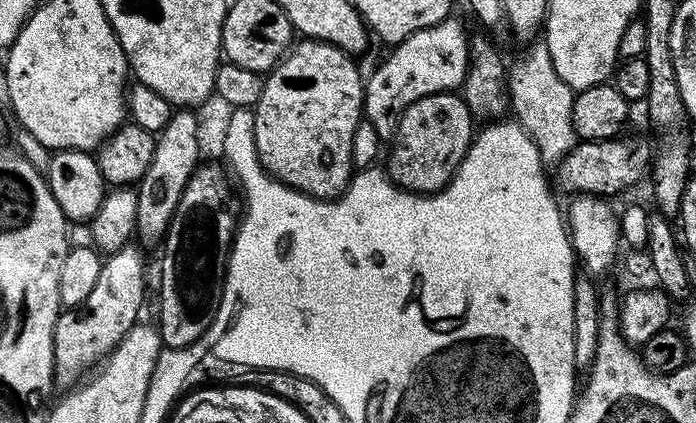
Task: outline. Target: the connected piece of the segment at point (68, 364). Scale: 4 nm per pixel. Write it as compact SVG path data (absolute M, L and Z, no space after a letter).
M130 243L122 250L111 253L104 260L102 270L98 270L98 283L79 308L61 311L54 326L54 362L56 363L55 383L64 390L79 385L85 379L87 368L95 369L126 338L133 324L141 319L140 307L144 304L144 256L135 243Z

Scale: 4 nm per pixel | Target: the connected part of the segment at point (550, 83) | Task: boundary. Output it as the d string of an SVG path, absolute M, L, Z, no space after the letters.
M542 34L534 36L527 48L524 60L513 67L511 65L506 74L510 110L517 123L527 130L528 136L538 146L541 159L547 165L554 166L578 143L573 126L575 91L562 81L555 70L546 36Z

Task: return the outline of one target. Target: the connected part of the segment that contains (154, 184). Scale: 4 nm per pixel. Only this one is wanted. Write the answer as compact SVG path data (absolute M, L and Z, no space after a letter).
M173 111L170 122L166 122L166 126L155 137L156 149L153 152L153 160L144 176L138 181L136 188L136 197L138 198L136 236L141 245L159 245L167 236L168 224L172 221L174 210L182 198L182 190L186 190L186 182L190 182L192 172L197 168L198 161L201 159L201 157L199 158L200 124L192 112L195 111Z

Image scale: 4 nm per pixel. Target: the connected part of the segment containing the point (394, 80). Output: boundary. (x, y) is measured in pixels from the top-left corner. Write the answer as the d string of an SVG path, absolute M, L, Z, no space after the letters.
M449 18L407 36L389 51L392 53L369 76L367 73L362 116L374 126L381 141L388 142L395 137L400 115L414 102L418 102L418 98L451 92L463 85L470 63L469 39L469 33L464 33L463 22Z

